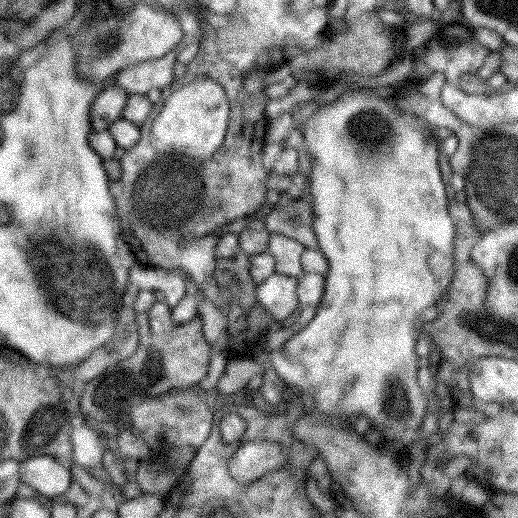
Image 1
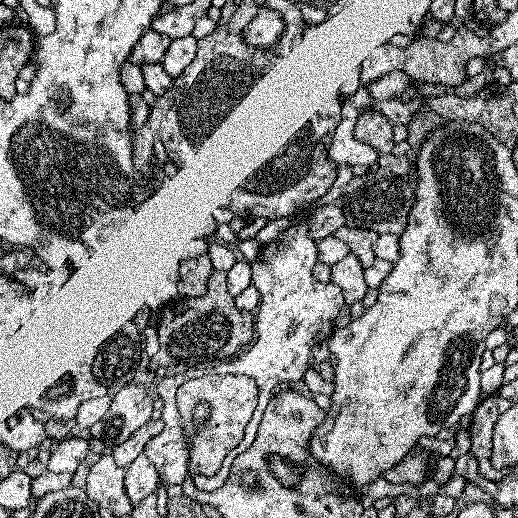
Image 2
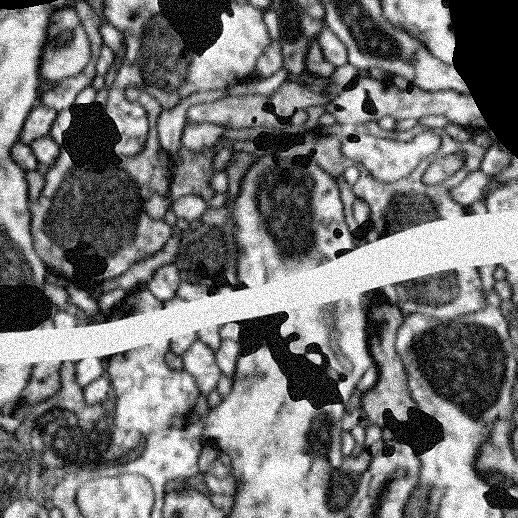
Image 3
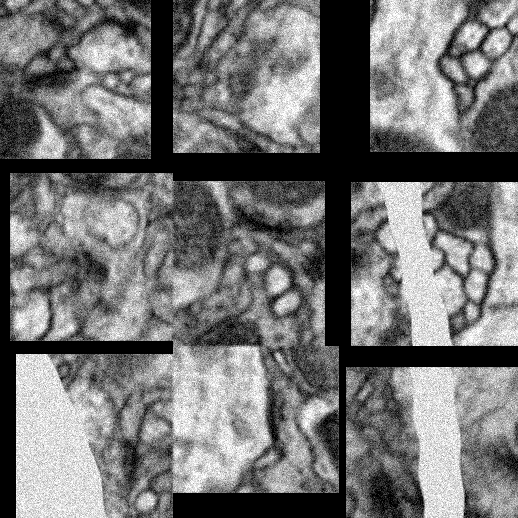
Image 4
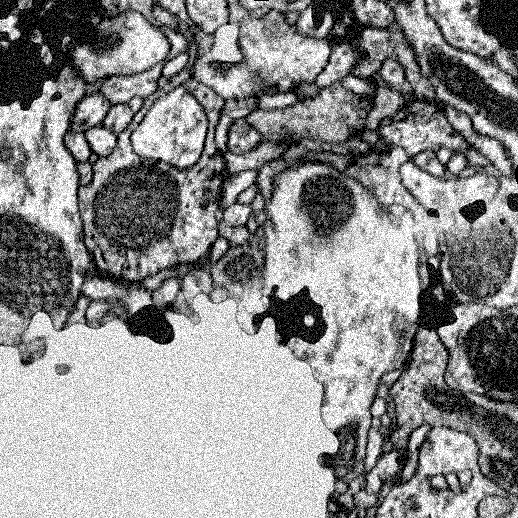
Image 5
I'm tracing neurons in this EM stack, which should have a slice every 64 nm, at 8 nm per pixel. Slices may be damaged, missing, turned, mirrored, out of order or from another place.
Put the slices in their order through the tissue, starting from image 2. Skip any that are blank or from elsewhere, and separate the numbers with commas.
2, 3, 4, 5, 1

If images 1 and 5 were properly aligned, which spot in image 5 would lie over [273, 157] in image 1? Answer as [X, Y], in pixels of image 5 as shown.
[227, 208]

